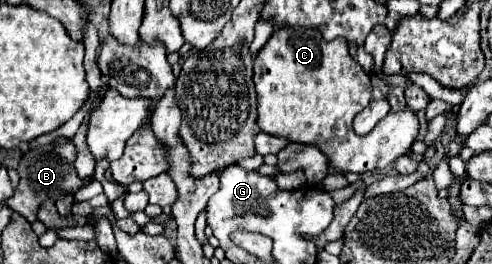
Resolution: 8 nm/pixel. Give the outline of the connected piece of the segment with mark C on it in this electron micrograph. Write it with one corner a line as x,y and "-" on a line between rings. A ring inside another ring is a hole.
291,27
275,31
273,37
265,43
265,47
255,57
253,81
259,101
259,127
261,131
283,137
291,143
317,145
327,155
329,165
341,173
365,173
373,169
385,169
399,155
405,155
413,145
417,137
415,115
409,109
404,109
401,113
389,112
379,125
375,125
375,129
369,135
359,137
353,131
351,121
369,103
371,77
349,55
347,49
349,47
345,39
325,41
319,31
315,33
311,29
291,29

